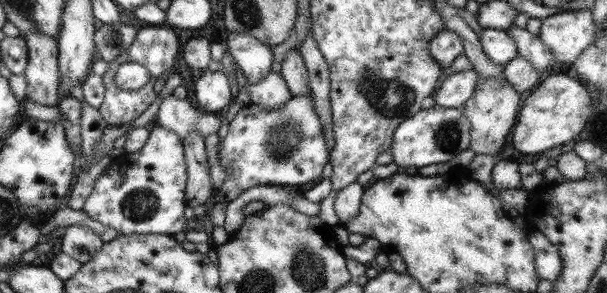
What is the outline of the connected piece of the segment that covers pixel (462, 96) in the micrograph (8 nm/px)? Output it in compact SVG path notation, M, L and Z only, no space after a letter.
M473 68L449 74L433 94L434 106L460 109L473 94L478 75Z

